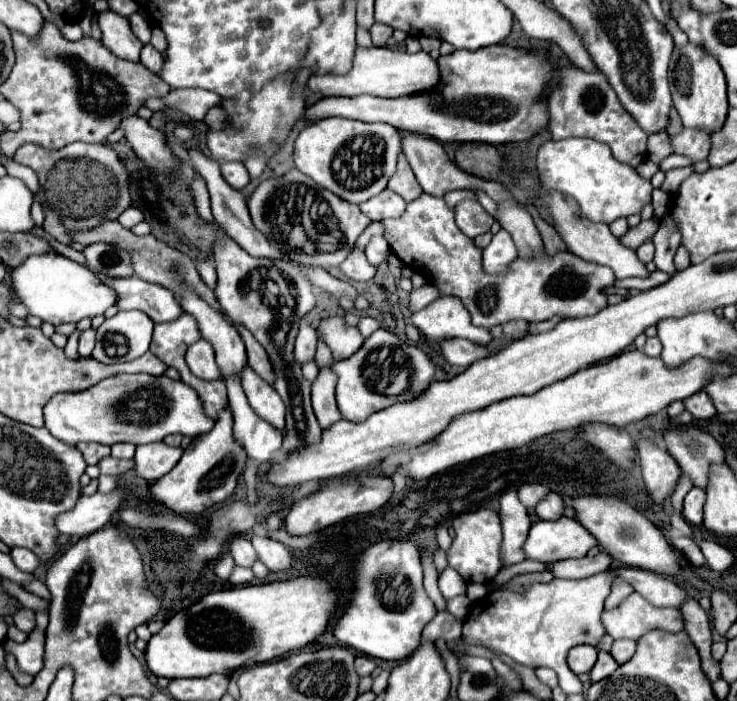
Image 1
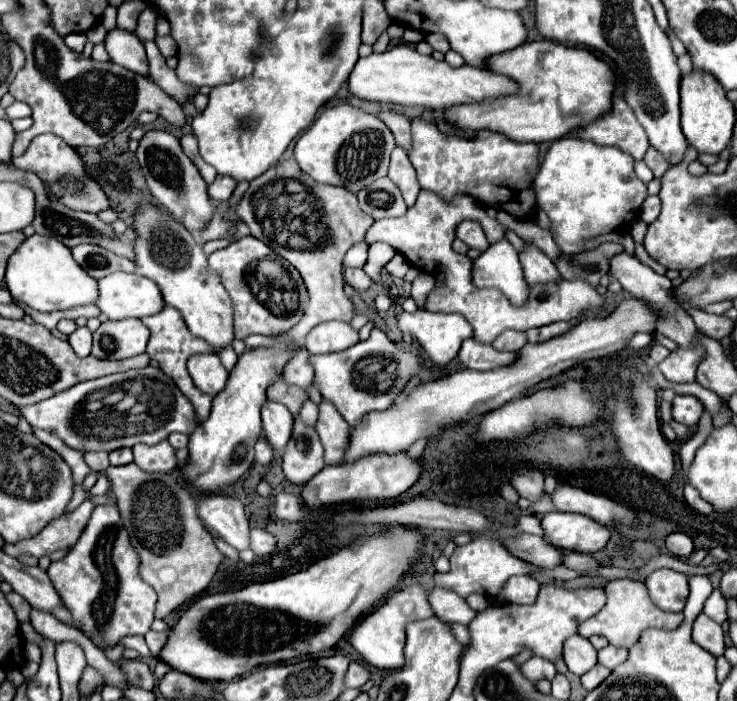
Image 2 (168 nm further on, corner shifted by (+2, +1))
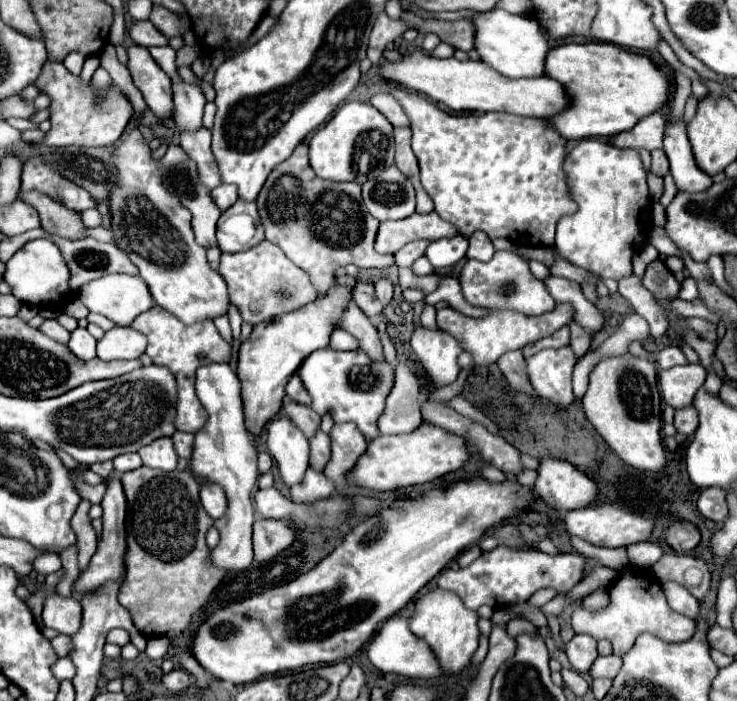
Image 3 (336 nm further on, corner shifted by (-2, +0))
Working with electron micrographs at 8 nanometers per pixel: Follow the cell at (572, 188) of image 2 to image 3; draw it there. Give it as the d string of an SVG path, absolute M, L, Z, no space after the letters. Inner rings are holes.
M582 139L566 155L562 169L566 173L566 183L570 185L570 197L572 201L576 201L578 211L572 215L564 215L558 221L554 247L566 261L596 273L600 279L610 277L620 281L624 277L630 277L634 249L646 243L650 231L650 199L640 153L636 149L612 147L600 139Z

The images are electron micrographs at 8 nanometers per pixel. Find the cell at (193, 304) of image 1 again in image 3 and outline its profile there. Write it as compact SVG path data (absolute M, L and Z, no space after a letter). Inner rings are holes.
M138 129L116 147L114 161L118 167L118 187L110 195L114 243L138 267L156 305L174 313L186 325L226 315L230 307L226 281L210 267L206 249L194 241L190 211L162 185L156 161L150 157L150 147Z

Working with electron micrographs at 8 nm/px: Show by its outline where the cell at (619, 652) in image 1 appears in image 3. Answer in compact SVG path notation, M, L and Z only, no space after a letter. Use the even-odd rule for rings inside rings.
M606 655L606 657L598 657L594 661L594 665L590 667L590 675L592 677L610 677L614 679L616 673L622 667L622 659L618 655Z

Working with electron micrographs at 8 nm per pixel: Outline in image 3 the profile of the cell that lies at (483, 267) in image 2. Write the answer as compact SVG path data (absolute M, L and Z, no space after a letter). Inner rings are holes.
M496 251L488 263L468 259L460 273L460 285L466 301L484 309L514 309L534 317L546 313L548 309L554 309L556 305L556 301L546 291L544 283L530 273L528 261L512 251Z

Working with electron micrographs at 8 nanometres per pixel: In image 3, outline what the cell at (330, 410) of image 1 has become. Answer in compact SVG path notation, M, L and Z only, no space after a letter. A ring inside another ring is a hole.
M334 423L330 439L332 439L332 455L324 473L328 479L336 483L336 489L342 491L346 485L344 475L354 467L358 457L366 451L368 443L354 423L342 423L342 425Z

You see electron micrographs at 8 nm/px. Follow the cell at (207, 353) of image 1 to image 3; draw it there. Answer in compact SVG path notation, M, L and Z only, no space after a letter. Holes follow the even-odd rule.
M210 363L202 365L196 371L196 395L204 409L208 411L206 429L196 433L194 453L190 471L198 477L206 477L222 485L228 497L226 515L216 521L220 531L220 543L212 549L210 559L216 567L226 571L244 571L250 567L254 559L252 551L252 523L254 523L254 507L252 507L252 487L258 477L256 467L256 447L248 437L242 415L242 399L240 399L240 381L228 363Z

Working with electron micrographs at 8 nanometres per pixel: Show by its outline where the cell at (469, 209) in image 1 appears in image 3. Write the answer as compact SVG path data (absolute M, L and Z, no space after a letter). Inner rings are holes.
M476 231L468 237L468 241L470 241L470 247L468 247L468 253L466 253L468 259L476 259L476 261L490 261L492 259L496 249L494 249L490 237L486 237L486 233Z

